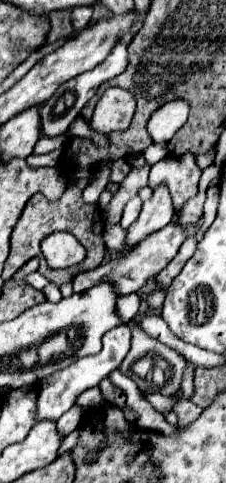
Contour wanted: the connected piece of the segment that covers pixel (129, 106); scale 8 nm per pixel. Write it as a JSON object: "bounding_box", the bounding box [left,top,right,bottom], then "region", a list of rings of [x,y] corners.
{"bounding_box":[88,87,136,133],"region":[[[110,87],[102,99],[100,105],[94,109],[94,117],[88,121],[90,129],[110,133],[110,131],[124,131],[130,127],[130,121],[136,111],[136,99],[130,95],[130,91],[124,91],[120,87]]]}

